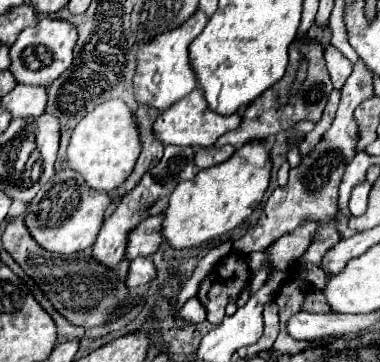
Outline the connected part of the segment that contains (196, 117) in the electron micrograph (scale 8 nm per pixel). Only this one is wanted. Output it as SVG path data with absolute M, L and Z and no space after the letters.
M196 88L186 98L172 104L168 110L164 110L158 120L154 122L154 132L164 144L178 144L178 146L212 146L224 132L238 128L242 114L236 116L220 116L212 112L204 104L204 96L200 96L200 88Z

